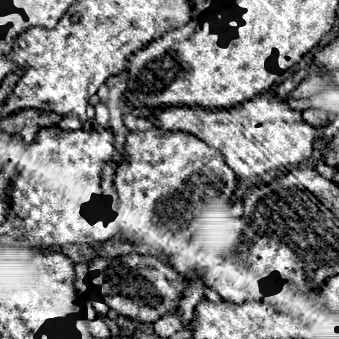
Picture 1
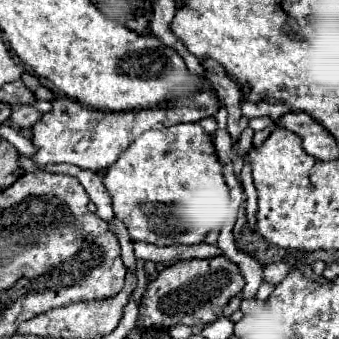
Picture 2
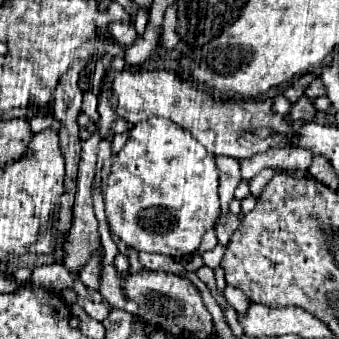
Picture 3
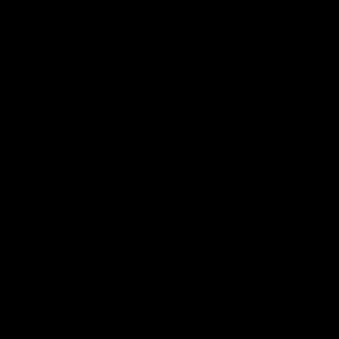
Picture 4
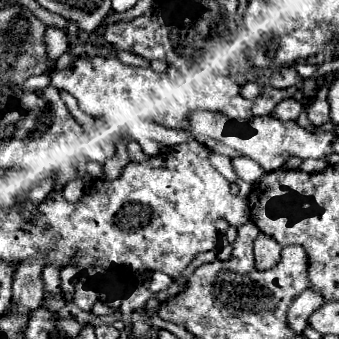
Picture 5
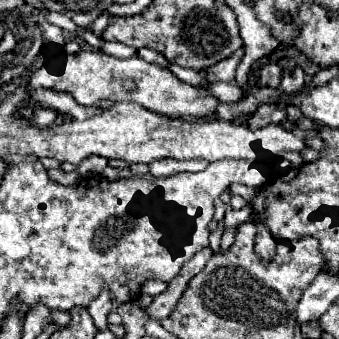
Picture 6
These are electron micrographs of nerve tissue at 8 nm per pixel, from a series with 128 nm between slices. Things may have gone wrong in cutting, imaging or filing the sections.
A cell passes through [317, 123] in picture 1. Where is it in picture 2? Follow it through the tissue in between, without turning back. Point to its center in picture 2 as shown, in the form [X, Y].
[22, 117]

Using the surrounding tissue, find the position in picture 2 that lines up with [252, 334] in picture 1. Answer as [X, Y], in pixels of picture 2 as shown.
[92, 331]

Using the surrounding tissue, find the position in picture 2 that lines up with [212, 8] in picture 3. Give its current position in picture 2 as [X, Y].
[126, 8]

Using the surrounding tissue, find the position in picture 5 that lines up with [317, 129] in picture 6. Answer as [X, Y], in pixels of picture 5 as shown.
[321, 126]

